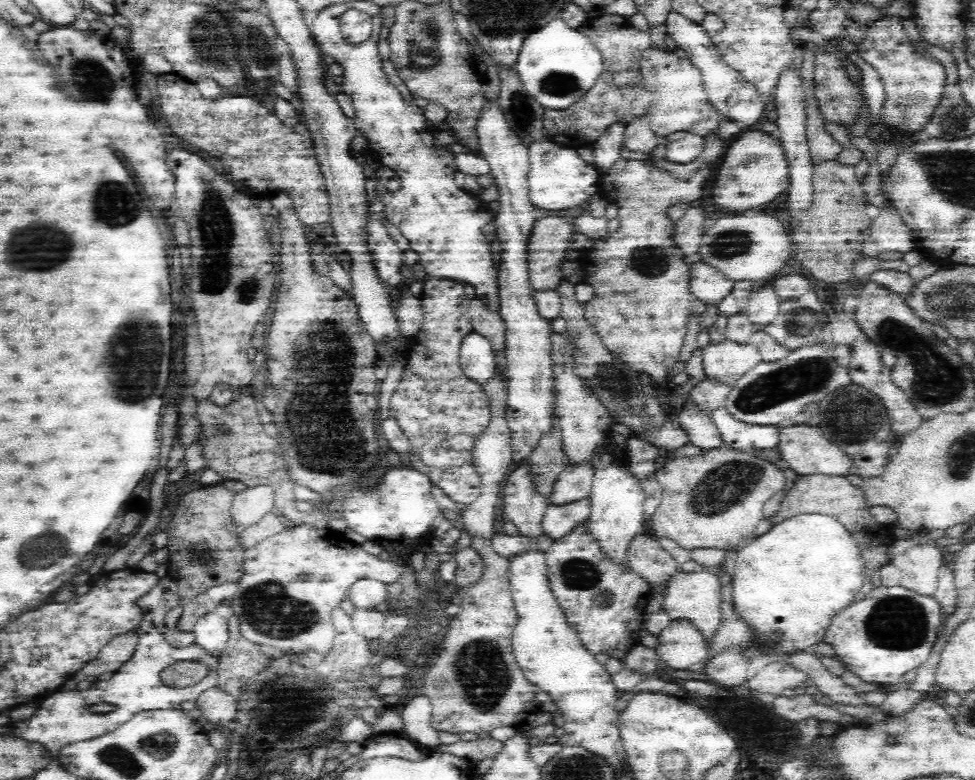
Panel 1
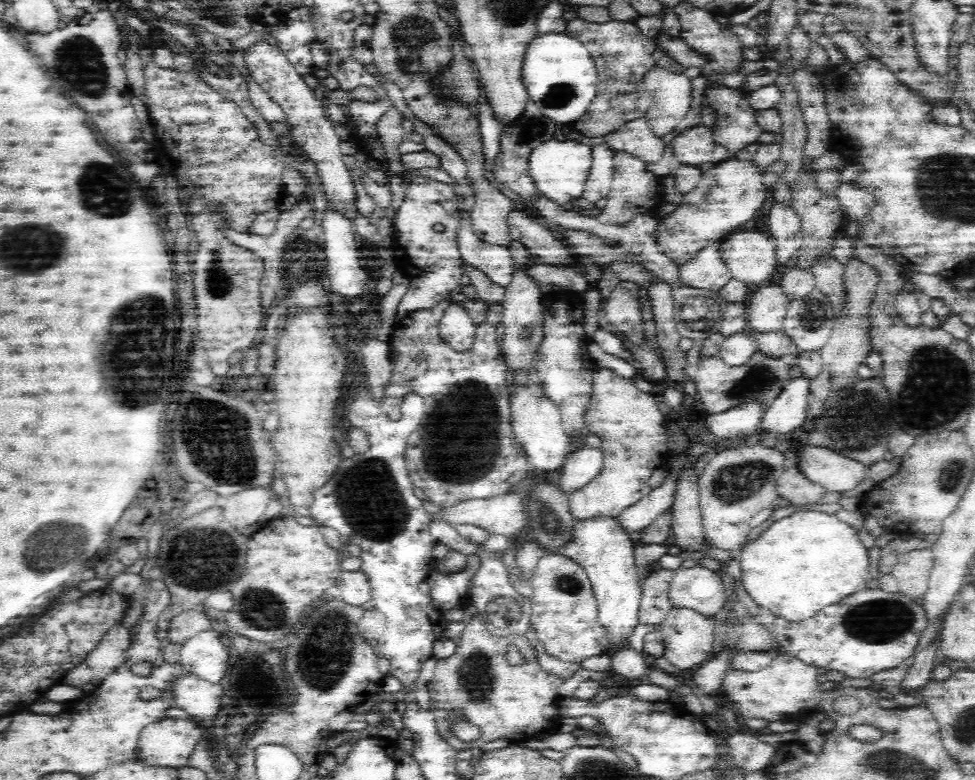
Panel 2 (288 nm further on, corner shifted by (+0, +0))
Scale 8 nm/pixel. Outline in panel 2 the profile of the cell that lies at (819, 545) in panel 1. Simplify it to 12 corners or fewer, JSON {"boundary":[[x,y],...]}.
{"boundary":[[796,512],[740,554],[748,596],[806,622],[866,590],[874,552]]}

